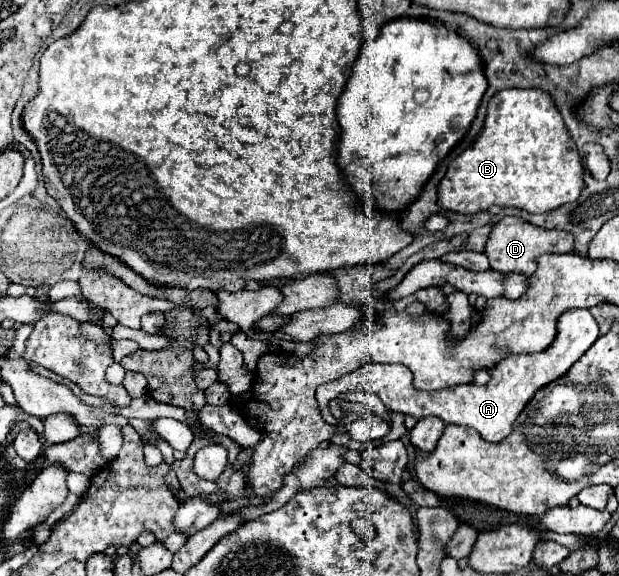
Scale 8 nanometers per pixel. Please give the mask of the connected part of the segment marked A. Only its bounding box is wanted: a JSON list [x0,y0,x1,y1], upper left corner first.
[316,309,598,441]

